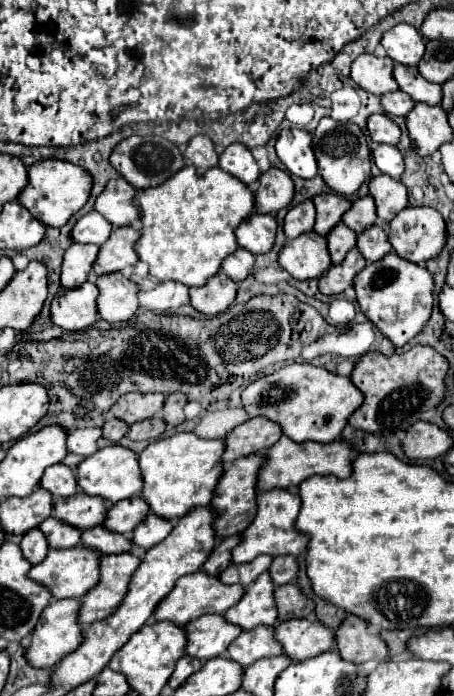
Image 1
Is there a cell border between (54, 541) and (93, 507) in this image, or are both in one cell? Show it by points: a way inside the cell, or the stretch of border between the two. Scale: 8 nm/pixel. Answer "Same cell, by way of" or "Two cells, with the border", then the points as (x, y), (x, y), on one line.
Two cells, with the border (52, 517), (60, 518), (63, 522), (66, 522), (67, 524), (70, 524), (71, 526), (74, 526), (75, 528), (78, 528), (82, 531)

